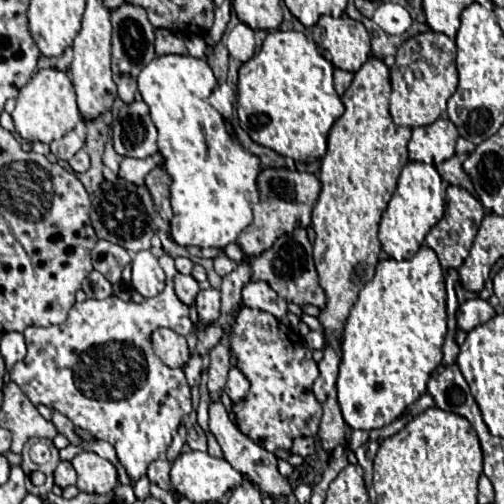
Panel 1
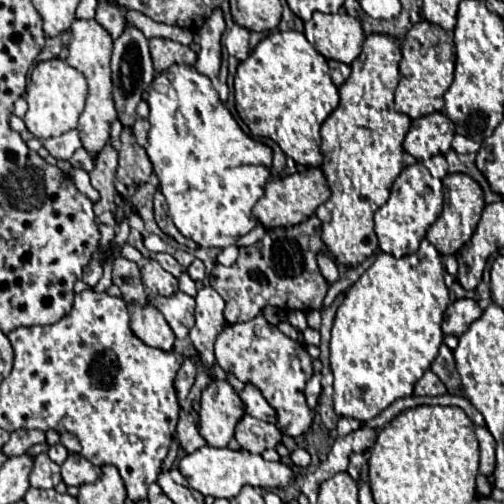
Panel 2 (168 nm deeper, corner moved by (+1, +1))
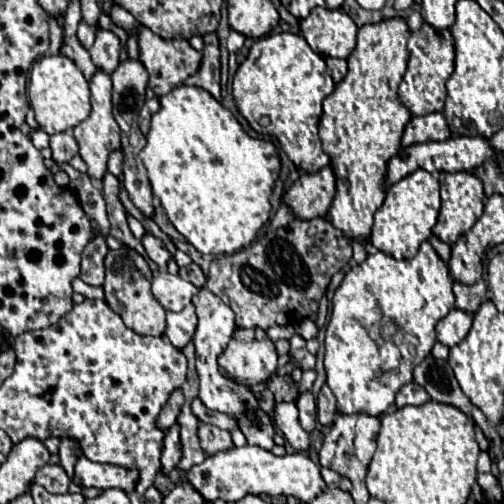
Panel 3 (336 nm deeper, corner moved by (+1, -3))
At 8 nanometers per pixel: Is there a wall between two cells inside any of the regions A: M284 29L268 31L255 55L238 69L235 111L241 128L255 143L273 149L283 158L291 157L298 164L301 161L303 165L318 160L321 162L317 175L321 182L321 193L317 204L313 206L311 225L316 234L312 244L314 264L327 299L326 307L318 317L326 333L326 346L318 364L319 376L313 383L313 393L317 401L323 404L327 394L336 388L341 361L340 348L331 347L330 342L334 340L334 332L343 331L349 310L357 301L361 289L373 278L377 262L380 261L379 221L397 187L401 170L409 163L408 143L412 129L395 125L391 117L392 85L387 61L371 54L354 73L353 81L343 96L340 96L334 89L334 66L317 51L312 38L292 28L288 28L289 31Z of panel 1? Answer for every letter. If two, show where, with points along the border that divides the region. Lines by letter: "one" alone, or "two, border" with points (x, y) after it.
A: two, border (341, 96), (340, 101), (344, 110), (332, 123), (326, 134), (326, 150), (321, 160)

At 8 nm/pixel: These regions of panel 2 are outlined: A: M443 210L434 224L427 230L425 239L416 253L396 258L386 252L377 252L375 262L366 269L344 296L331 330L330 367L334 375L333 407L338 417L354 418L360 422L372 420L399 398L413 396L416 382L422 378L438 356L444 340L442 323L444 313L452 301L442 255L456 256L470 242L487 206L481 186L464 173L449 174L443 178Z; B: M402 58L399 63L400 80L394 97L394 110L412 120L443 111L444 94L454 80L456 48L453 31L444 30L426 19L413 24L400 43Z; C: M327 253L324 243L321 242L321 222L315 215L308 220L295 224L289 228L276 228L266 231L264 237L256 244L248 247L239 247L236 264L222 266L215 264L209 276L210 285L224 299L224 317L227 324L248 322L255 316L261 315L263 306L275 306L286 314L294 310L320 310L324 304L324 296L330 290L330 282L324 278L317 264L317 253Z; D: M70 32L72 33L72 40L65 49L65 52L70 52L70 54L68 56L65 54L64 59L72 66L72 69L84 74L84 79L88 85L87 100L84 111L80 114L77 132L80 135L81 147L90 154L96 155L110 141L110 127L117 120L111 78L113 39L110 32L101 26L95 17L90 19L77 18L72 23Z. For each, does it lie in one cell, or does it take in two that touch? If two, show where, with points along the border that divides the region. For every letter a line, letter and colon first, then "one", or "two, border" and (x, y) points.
A: two, border (424, 239), (427, 239), (441, 255)
B: one
C: one
D: one

